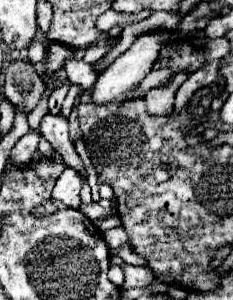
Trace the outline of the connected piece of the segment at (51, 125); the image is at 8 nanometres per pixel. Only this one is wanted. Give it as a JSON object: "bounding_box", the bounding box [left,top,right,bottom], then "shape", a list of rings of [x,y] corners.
{"bounding_box":[41,114,87,178],"shape":[[[47,114],[43,116],[41,120],[41,134],[51,142],[51,146],[61,154],[63,162],[73,168],[79,176],[87,178],[87,170],[73,146],[73,142],[69,140],[69,132],[67,132],[69,124],[67,124],[67,118],[63,116],[53,116],[53,114]]]}

